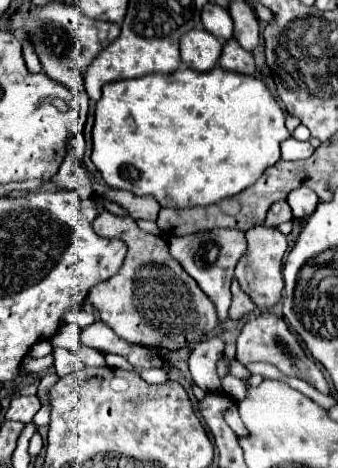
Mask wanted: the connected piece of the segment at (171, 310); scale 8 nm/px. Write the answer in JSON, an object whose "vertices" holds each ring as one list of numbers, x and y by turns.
{"vertices":[[102,212,94,220,96,234,118,238,128,246,120,272,88,290,88,300,100,312,104,324,130,344,166,350,180,350,210,336,218,328,216,308,200,286,180,270,180,264,168,252,166,240,140,230,130,216,122,218]]}

